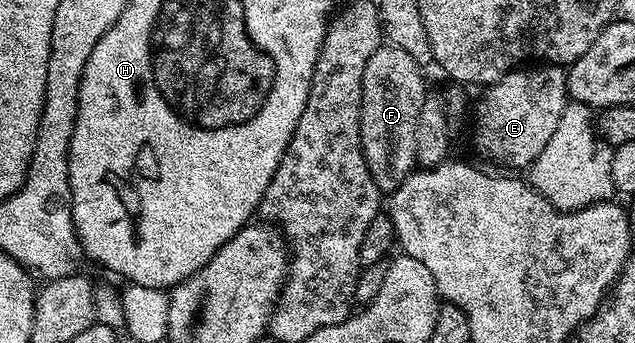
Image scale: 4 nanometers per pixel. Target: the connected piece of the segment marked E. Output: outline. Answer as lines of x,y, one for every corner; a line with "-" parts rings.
524,65
519,69
507,71
499,81
491,84
476,107
476,124
472,127
472,143
488,159
505,163
508,167
531,167
538,153
546,147
546,141
558,129
562,109
570,102
568,97
568,76
560,65

